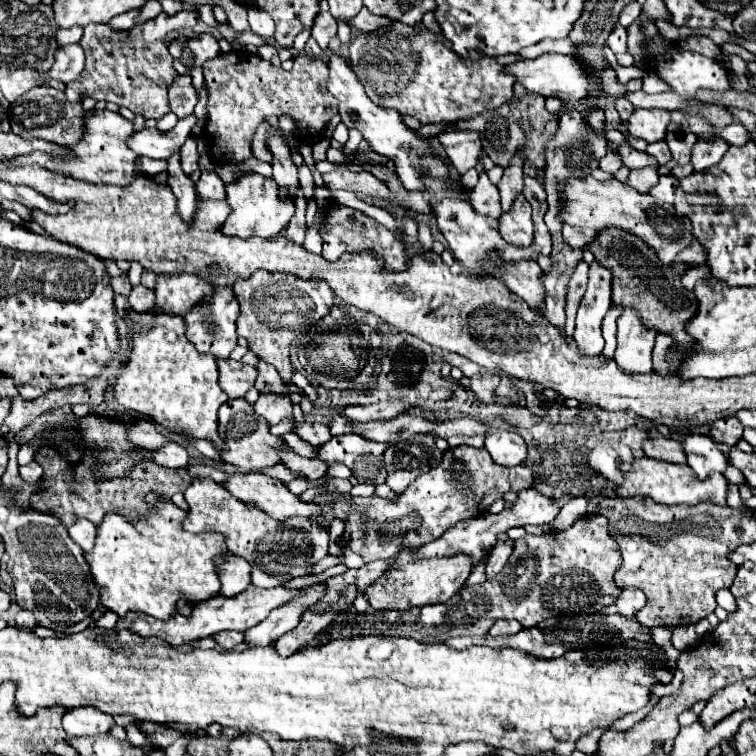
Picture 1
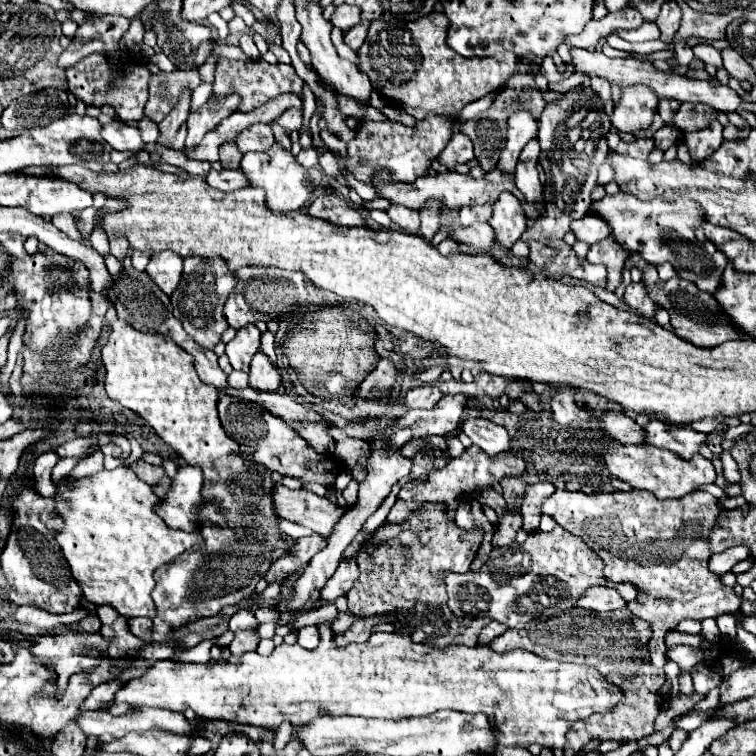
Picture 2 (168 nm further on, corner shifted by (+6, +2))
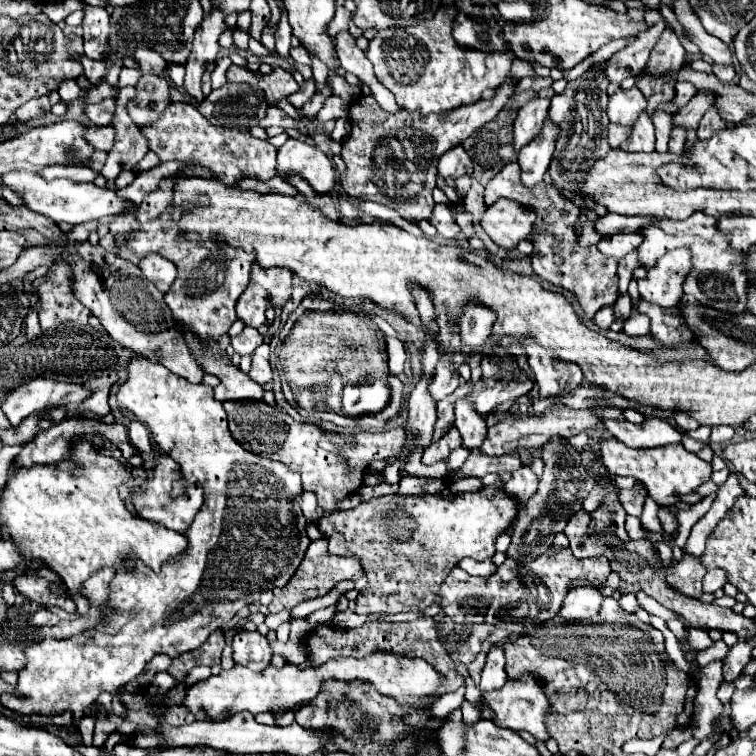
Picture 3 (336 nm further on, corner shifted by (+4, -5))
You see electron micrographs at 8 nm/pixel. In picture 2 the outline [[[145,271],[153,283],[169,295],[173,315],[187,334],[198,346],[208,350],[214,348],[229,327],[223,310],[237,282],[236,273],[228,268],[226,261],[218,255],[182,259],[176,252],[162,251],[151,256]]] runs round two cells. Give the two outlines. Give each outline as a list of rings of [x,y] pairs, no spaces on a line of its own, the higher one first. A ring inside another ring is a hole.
[[[162,251],[151,256],[146,274],[166,295],[172,295],[180,283],[183,259],[176,252]]]
[[[221,256],[183,258],[180,283],[169,297],[174,317],[180,320],[198,346],[210,350],[221,341],[222,333],[229,327],[223,310],[236,282],[236,273],[228,268]]]

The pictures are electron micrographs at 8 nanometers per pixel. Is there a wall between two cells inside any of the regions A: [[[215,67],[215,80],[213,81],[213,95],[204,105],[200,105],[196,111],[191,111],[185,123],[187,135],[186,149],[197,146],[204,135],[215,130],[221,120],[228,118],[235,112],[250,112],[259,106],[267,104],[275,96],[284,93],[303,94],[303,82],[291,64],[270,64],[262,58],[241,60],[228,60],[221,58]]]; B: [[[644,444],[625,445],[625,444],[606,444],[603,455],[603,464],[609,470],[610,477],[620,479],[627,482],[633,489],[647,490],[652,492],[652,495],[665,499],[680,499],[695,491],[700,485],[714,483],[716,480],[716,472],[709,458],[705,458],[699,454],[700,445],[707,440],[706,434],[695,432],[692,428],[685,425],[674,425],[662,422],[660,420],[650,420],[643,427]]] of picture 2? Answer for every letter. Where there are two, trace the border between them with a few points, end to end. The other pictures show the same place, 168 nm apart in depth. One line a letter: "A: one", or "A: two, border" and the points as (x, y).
A: two, border (212, 98), (234, 92), (240, 97), (239, 110)
B: two, border (644, 443), (664, 447), (686, 458), (694, 453), (698, 453)

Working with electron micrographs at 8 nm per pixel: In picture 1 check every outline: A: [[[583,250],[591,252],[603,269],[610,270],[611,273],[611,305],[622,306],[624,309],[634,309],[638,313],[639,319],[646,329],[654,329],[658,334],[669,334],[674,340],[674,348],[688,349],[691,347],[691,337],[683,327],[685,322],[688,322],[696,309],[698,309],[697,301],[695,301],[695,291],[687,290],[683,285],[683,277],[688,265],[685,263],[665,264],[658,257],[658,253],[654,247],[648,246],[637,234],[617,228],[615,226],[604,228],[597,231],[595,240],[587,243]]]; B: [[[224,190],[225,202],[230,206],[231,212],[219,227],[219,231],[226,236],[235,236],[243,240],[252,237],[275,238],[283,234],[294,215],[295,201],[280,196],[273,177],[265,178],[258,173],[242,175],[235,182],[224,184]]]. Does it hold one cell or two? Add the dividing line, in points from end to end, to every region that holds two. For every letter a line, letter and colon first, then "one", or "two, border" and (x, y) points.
A: one
B: one

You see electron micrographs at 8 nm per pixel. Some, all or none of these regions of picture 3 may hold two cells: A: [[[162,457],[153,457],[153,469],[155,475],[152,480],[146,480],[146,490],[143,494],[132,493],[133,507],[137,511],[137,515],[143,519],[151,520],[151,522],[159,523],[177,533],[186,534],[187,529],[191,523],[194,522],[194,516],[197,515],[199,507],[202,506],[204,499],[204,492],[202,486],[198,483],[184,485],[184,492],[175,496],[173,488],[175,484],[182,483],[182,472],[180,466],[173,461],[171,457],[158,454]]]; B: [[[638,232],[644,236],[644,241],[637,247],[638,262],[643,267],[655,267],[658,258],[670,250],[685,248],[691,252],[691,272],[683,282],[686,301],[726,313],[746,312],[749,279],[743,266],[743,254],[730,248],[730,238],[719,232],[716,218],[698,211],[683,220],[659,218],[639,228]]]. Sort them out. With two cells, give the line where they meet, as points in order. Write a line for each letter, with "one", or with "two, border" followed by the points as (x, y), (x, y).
A: one
B: one

